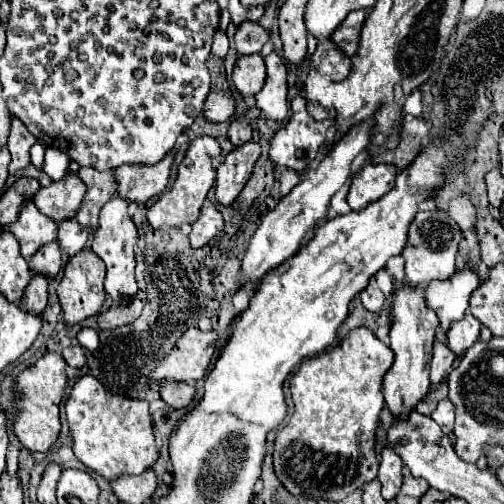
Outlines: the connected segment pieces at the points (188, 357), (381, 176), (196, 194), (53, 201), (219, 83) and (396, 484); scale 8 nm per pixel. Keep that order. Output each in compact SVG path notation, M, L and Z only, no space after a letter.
M189 328L177 342L173 352L161 360L161 364L151 372L153 380L179 380L197 382L207 374L209 362L215 354L217 336L201 332L199 328Z
M367 164L363 170L351 176L347 202L351 210L365 208L369 202L379 200L395 184L397 168L389 164Z
M197 136L189 150L187 156L183 158L183 162L179 164L179 172L177 172L177 180L173 184L171 190L167 190L153 206L149 206L147 210L147 222L153 228L163 228L163 226L181 226L181 224L193 224L199 218L199 210L201 204L207 198L209 188L215 182L215 168L211 164L211 154L209 154L209 146L217 146L215 138L211 136Z
M69 174L63 182L51 182L35 194L35 206L51 220L63 222L67 218L75 218L79 208L83 206L85 186L77 174Z
M211 56L207 60L207 68L211 72L211 92L203 104L203 116L209 122L225 122L235 114L235 98L231 94L223 60Z
M385 446L381 450L381 462L379 462L379 474L377 474L379 482L383 484L383 498L385 500L391 500L397 496L401 482L403 482L401 468L403 468L401 458L393 450L389 450L389 446Z

